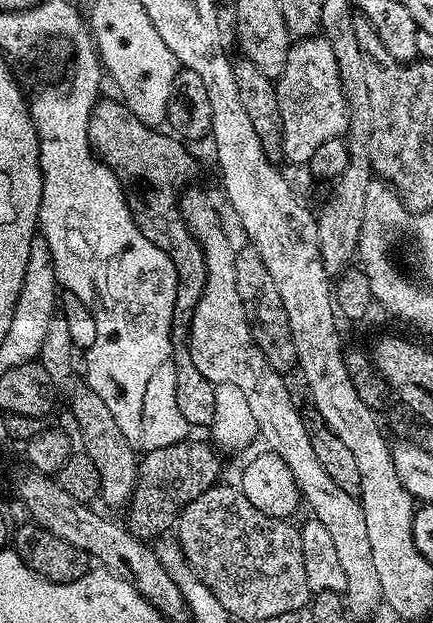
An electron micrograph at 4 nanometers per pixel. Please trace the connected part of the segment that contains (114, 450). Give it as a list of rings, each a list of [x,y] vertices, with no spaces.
[[[80,384],[80,387],[72,394],[72,414],[76,417],[76,426],[80,429],[80,442],[83,453],[98,468],[100,477],[99,501],[104,501],[108,506],[127,507],[128,501],[132,498],[132,489],[136,487],[136,467],[138,465],[138,454],[135,454],[133,443],[122,436],[122,432],[115,422],[114,416],[110,413],[110,408],[106,408],[98,397],[98,392],[94,392],[87,384]]]

